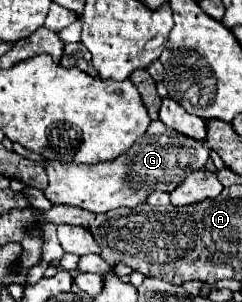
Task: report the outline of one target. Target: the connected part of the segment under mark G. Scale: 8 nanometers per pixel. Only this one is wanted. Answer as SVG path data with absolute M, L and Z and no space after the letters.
M151 121L145 135L135 141L135 145L111 161L101 161L97 165L75 165L75 163L49 163L49 187L43 191L51 203L67 203L93 213L105 213L117 207L137 207L147 199L151 191L171 193L189 173L203 169L209 161L211 149L205 141L185 137L171 131L161 121Z

